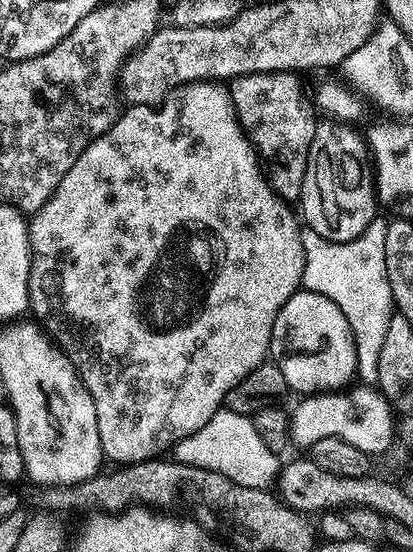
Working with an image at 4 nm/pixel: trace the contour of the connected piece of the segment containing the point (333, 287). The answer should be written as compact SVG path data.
M309 227L302 229L302 246L304 247L304 275L302 276L302 289L308 291L311 289L311 294L317 295L319 298L336 303L336 307L340 307L340 311L344 311L344 319L348 319L348 327L352 327L352 335L356 343L356 367L358 368L356 377L359 382L365 383L367 386L377 386L378 376L380 375L380 350L384 344L384 335L388 335L388 323L396 315L394 308L394 296L392 295L392 287L388 283L388 267L386 260L381 251L374 253L358 253L360 247L358 241L329 241L320 235L316 235L316 231L312 231Z

